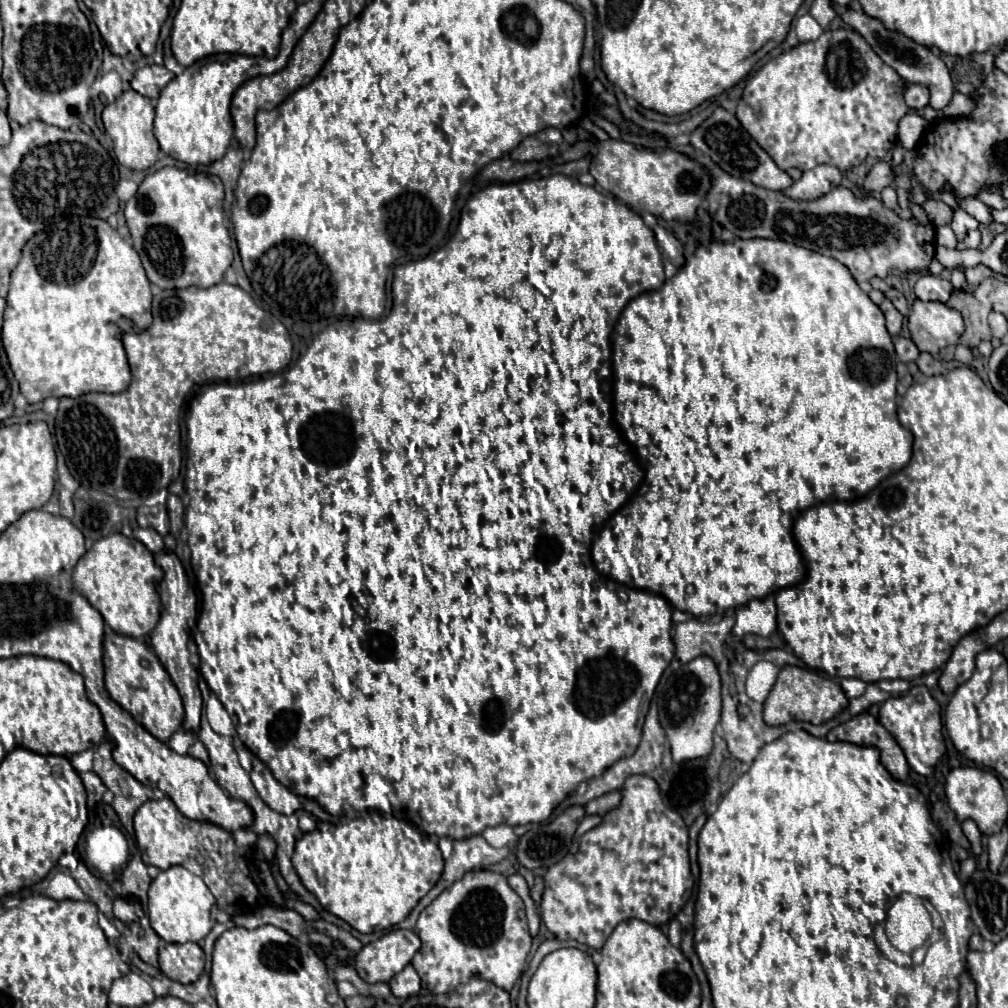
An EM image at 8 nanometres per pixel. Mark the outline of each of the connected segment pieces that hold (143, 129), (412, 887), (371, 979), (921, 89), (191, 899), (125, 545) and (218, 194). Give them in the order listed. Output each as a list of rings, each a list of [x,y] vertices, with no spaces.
[[[134,90],[122,92],[112,104],[108,104],[102,112],[102,122],[106,128],[106,134],[112,138],[114,154],[118,162],[132,170],[148,170],[156,162],[158,154],[158,140],[152,134],[152,120],[154,120],[154,108],[150,98],[140,96]]]
[[[380,812],[360,814],[346,824],[320,822],[316,830],[304,834],[296,842],[292,864],[306,890],[328,912],[346,920],[354,930],[362,934],[370,934],[372,930],[386,930],[400,924],[418,904],[418,900],[430,892],[444,870],[442,852],[432,838],[418,832],[410,821],[392,815],[384,816]]]
[[[392,930],[354,954],[356,972],[368,984],[390,982],[392,976],[410,964],[418,948],[420,938],[412,930]]]
[[[912,84],[912,86],[908,86],[908,90],[904,94],[904,100],[912,110],[922,110],[930,102],[930,92],[922,84]]]
[[[172,866],[162,870],[150,884],[148,890],[148,918],[156,934],[166,942],[200,942],[212,930],[210,910],[214,906],[214,896],[206,888],[204,880],[182,866]]]
[[[112,534],[98,540],[74,568],[74,588],[82,594],[104,618],[104,622],[118,634],[144,638],[150,634],[160,618],[160,598],[156,584],[162,570],[154,564],[152,552],[138,540],[124,534]]]
[[[166,166],[144,178],[136,196],[126,202],[124,214],[132,234],[132,246],[140,254],[142,266],[152,284],[160,288],[188,288],[188,286],[210,288],[224,280],[224,272],[230,268],[233,261],[233,250],[230,248],[230,232],[224,224],[222,202],[224,202],[224,188],[220,178],[216,176],[186,174],[186,170]]]

